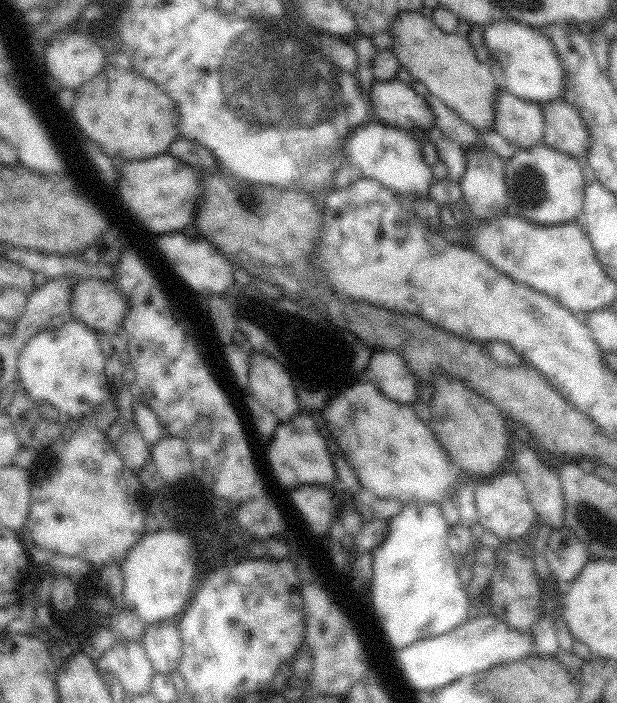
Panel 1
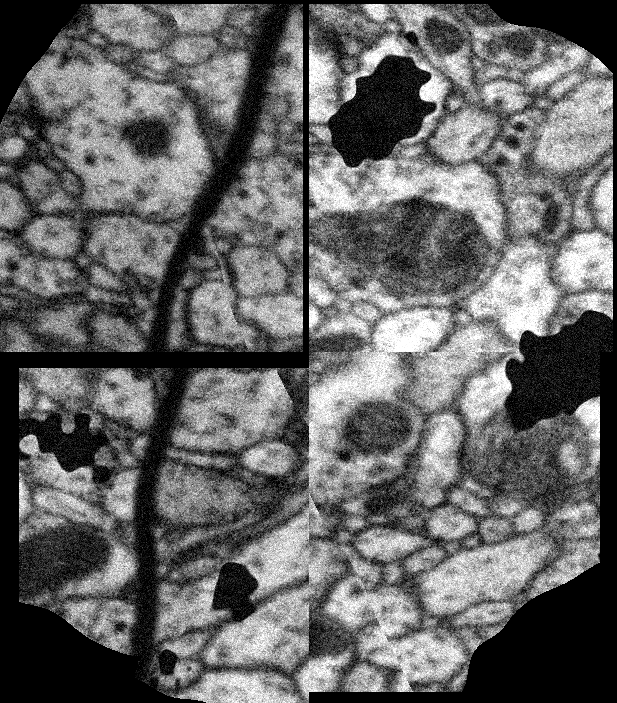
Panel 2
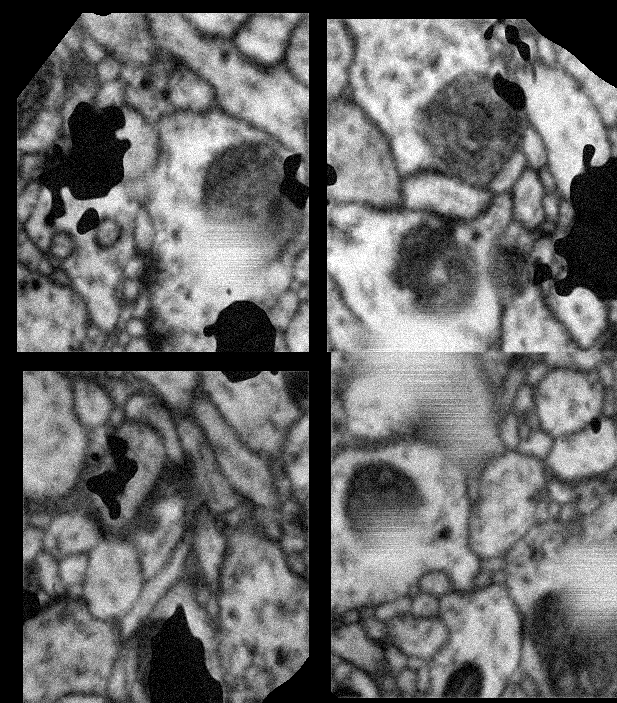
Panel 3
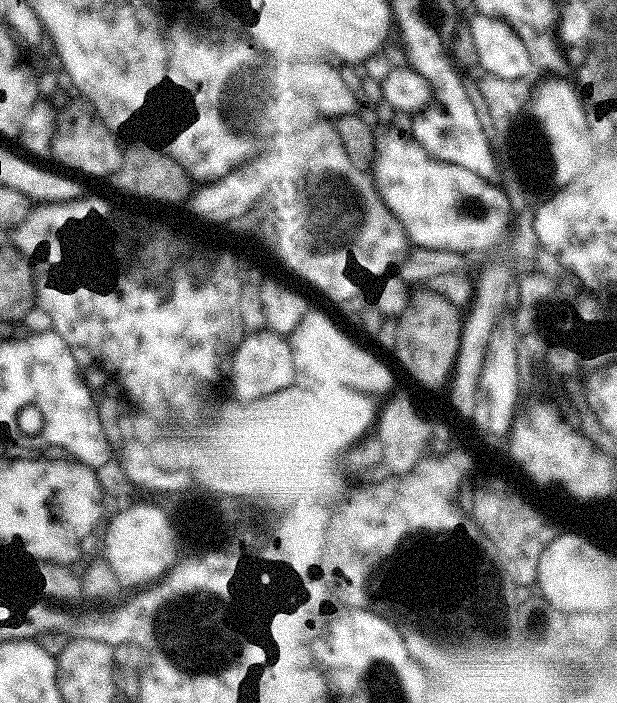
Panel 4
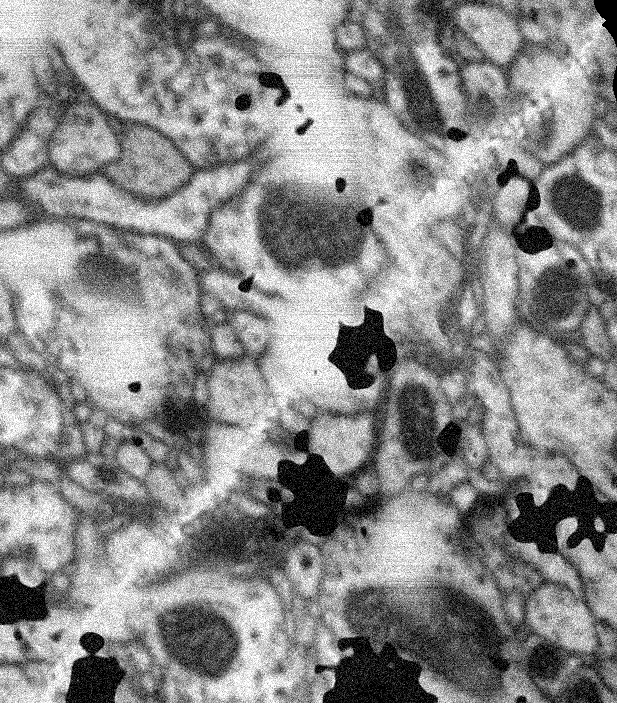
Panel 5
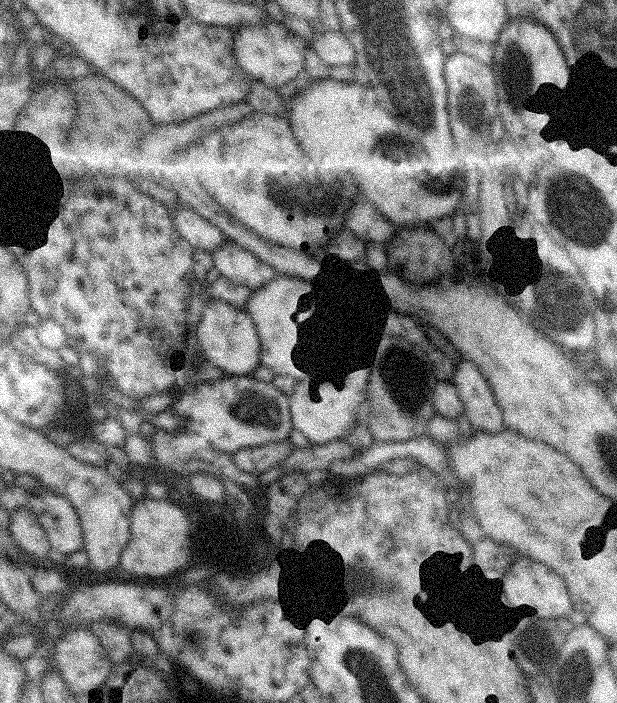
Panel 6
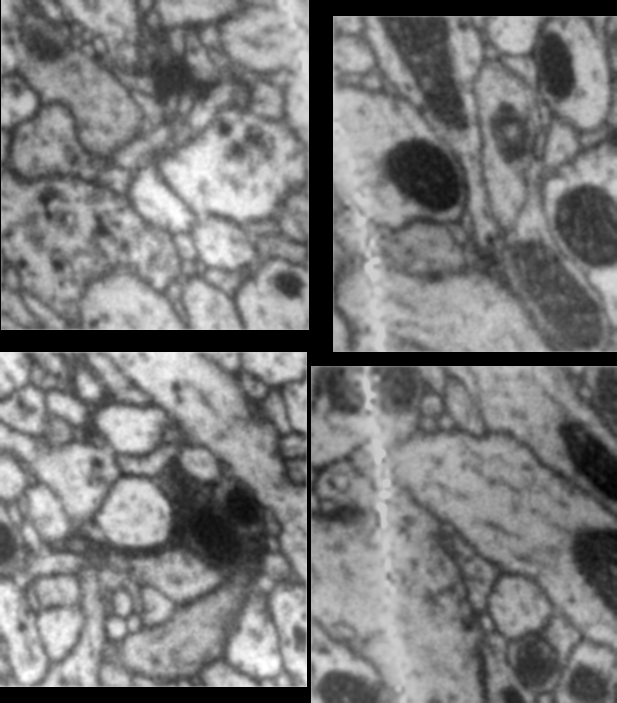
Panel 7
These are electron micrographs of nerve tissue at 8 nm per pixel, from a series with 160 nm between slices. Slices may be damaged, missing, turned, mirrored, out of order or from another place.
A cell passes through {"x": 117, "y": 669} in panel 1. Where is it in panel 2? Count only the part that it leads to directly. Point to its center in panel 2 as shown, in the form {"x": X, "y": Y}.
{"x": 207, "y": 16}

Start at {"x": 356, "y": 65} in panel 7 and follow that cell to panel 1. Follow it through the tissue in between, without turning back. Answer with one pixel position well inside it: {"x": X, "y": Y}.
{"x": 522, "y": 122}

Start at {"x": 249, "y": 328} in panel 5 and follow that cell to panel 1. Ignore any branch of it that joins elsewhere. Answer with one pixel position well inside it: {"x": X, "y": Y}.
{"x": 269, "y": 383}

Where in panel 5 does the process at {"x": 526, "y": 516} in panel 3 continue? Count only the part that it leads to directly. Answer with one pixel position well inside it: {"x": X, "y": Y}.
{"x": 303, "y": 566}

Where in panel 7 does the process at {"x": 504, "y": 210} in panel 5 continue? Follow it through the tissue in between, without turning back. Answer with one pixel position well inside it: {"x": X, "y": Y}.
{"x": 564, "y": 142}

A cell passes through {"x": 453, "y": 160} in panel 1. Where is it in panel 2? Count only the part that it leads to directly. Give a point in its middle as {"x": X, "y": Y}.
{"x": 385, "y": 545}

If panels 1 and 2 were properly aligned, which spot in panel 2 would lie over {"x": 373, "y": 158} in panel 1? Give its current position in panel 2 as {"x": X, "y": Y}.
{"x": 407, "y": 492}

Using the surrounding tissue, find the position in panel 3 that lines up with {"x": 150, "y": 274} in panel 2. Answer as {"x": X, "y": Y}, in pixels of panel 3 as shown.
{"x": 522, "y": 518}

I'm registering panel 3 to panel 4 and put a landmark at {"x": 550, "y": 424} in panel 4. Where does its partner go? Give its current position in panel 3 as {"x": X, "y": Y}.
{"x": 191, "y": 573}

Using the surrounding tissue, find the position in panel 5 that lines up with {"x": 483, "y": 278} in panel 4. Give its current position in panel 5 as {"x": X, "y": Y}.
{"x": 489, "y": 254}

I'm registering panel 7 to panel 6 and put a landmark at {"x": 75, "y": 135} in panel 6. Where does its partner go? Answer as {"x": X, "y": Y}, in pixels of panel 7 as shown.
{"x": 97, "y": 132}

